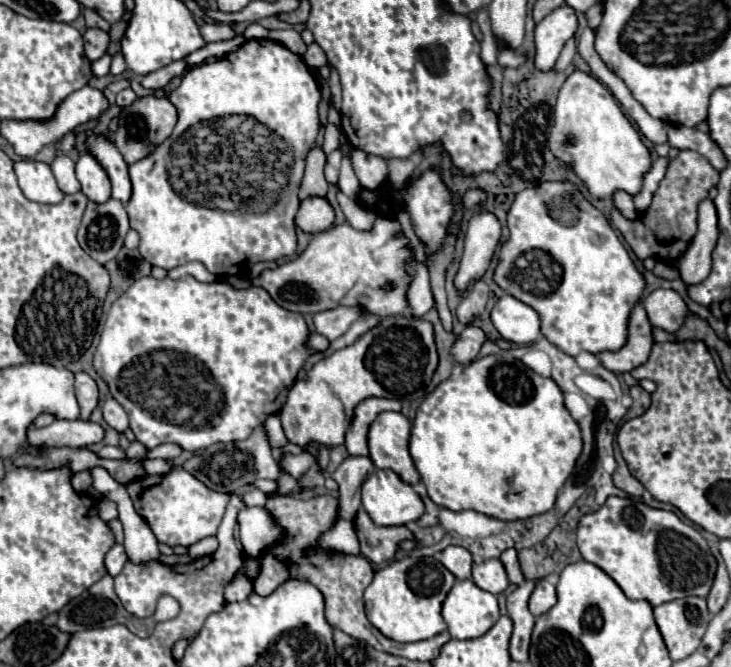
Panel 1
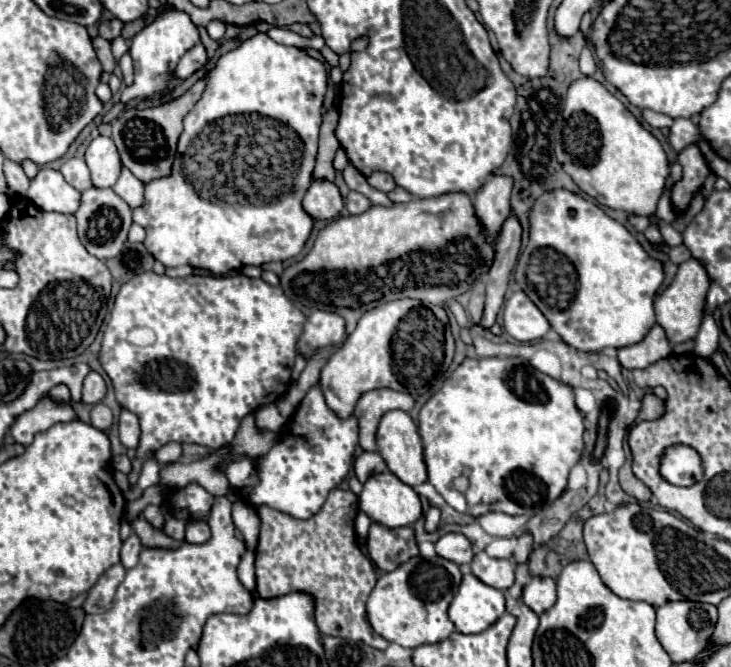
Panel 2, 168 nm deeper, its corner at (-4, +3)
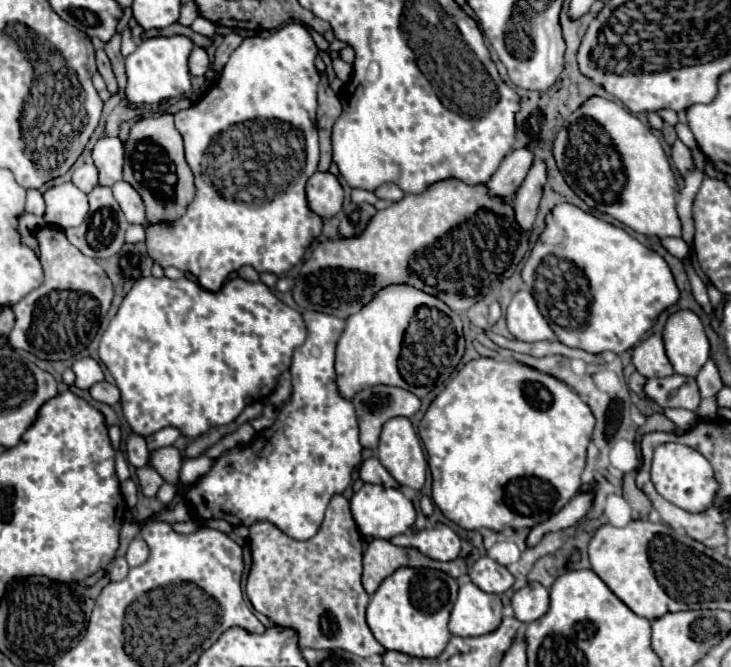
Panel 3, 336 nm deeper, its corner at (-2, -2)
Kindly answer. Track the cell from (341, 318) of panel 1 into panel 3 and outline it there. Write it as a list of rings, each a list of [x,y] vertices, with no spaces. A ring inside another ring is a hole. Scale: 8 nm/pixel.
[[[305,311],[303,319],[307,325],[307,339],[293,353],[291,399],[277,405],[277,419],[269,429],[257,433],[251,443],[239,443],[231,451],[225,451],[221,457],[215,459],[213,467],[189,487],[187,503],[195,519],[197,517],[201,521],[225,519],[233,527],[237,525],[251,527],[253,523],[269,521],[291,539],[305,541],[319,531],[329,499],[335,493],[343,493],[349,487],[353,469],[361,465],[363,447],[359,443],[359,425],[357,425],[355,409],[351,401],[339,395],[334,367],[335,345],[345,327],[345,321],[337,319],[335,315],[321,315],[319,311]]]

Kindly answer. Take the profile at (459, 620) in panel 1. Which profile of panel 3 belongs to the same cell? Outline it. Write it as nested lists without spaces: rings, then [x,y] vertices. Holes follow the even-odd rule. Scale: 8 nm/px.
[[[471,581],[459,587],[459,597],[453,605],[449,631],[457,637],[479,637],[495,631],[501,625],[501,599],[481,591]]]

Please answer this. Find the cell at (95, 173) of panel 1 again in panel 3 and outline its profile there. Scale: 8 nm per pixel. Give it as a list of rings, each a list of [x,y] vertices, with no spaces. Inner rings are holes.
[[[101,137],[93,147],[93,161],[99,169],[99,185],[111,187],[123,179],[123,141],[119,137]]]

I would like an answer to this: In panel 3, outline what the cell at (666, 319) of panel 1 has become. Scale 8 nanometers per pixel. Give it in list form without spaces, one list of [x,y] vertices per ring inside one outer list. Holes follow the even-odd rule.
[[[693,311],[673,313],[665,323],[663,339],[675,373],[697,377],[711,355],[711,345],[701,319]]]

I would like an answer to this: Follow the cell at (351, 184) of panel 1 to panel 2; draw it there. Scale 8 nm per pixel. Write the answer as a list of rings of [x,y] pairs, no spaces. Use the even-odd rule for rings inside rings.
[[[353,190],[349,192],[349,196],[347,196],[347,208],[349,208],[351,214],[363,214],[369,206],[371,206],[371,202],[363,194],[353,192]]]

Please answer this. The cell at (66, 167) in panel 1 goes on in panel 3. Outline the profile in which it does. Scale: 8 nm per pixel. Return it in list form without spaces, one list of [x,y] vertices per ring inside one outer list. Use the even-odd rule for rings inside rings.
[[[81,165],[73,171],[73,183],[85,193],[89,193],[97,185],[97,179],[99,179],[99,175],[97,175],[95,165]]]

